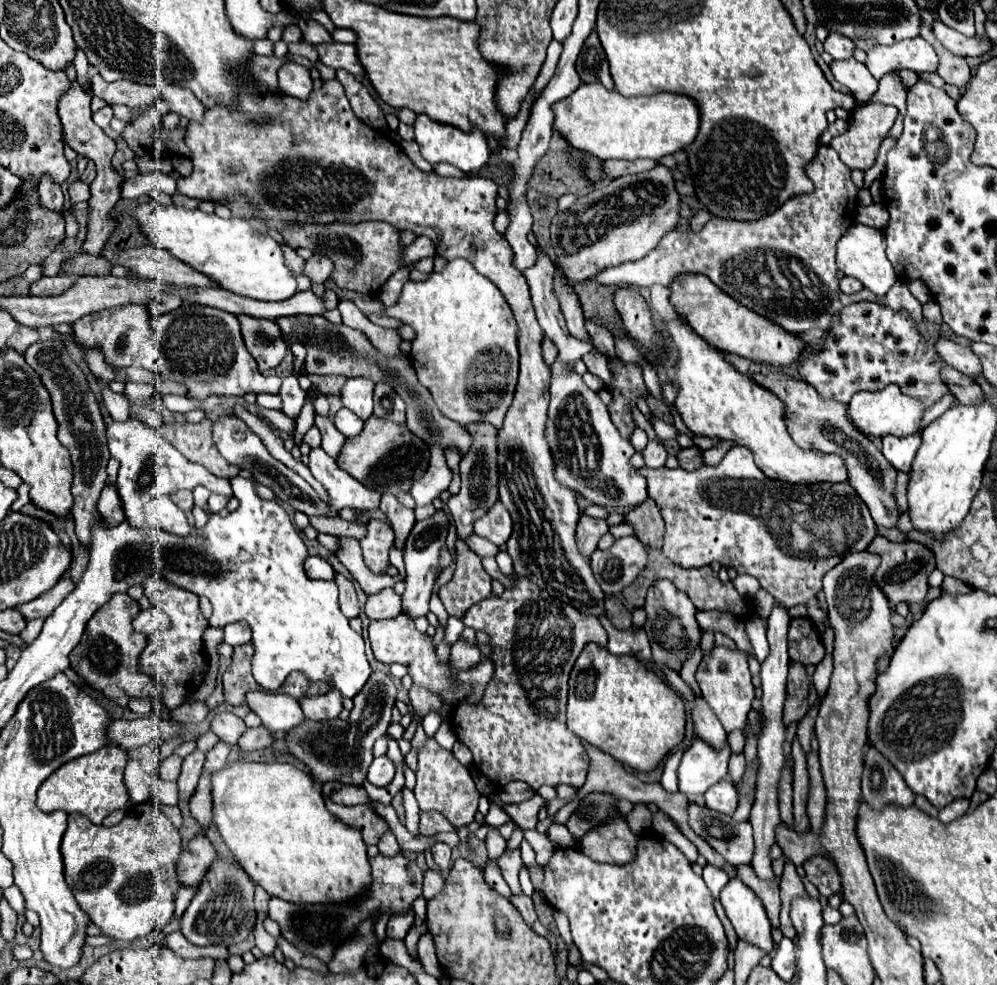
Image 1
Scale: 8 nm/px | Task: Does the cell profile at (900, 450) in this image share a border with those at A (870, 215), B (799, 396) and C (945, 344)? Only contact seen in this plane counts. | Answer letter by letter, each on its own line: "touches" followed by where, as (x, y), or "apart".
A: apart
B: touches (888, 460)
C: apart

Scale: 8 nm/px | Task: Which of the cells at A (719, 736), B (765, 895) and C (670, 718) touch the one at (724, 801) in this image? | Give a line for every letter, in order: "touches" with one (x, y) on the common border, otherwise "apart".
A: apart
B: apart
C: apart

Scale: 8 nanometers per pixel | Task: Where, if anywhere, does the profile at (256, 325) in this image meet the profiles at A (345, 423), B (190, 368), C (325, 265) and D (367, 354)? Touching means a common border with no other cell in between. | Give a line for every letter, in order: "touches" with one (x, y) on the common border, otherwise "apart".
A: apart
B: touches (246, 347)
C: apart
D: touches (282, 333)

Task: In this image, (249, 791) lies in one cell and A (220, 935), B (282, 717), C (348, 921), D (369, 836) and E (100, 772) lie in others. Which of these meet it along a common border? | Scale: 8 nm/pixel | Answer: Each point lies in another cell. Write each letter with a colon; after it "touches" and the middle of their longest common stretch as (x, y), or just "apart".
A: touches (245, 872)
B: apart
C: touches (330, 902)
D: touches (345, 823)
E: apart

